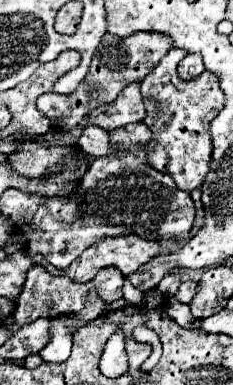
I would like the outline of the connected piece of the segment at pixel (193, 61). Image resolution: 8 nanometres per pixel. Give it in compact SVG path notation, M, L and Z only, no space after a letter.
M187 55L185 59L183 59L183 67L179 65L179 77L181 79L185 79L185 81L189 81L189 79L193 79L193 77L199 77L201 73L205 71L205 67L203 67L203 59L201 59L201 55Z

